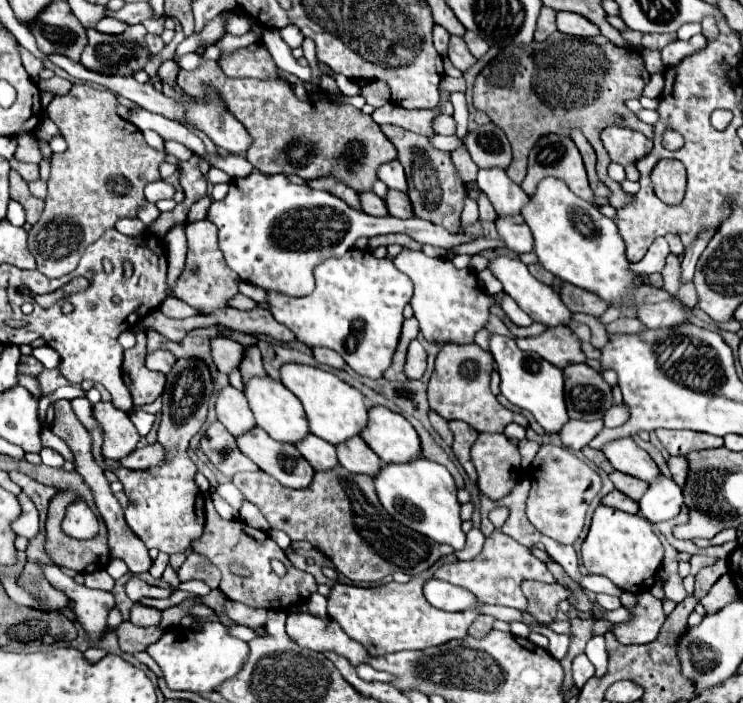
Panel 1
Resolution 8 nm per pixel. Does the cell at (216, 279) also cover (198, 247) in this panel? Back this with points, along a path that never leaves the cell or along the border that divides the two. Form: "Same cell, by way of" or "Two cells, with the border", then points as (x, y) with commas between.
Same cell, by way of (205, 266)

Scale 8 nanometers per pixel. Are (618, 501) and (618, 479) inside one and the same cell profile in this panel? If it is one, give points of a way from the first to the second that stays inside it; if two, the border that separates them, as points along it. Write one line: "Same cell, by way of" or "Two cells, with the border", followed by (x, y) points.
Two cells, with the border (616, 489), (619, 490), (619, 492), (622, 492), (624, 495), (630, 496), (631, 500), (634, 500), (636, 503), (638, 503)

